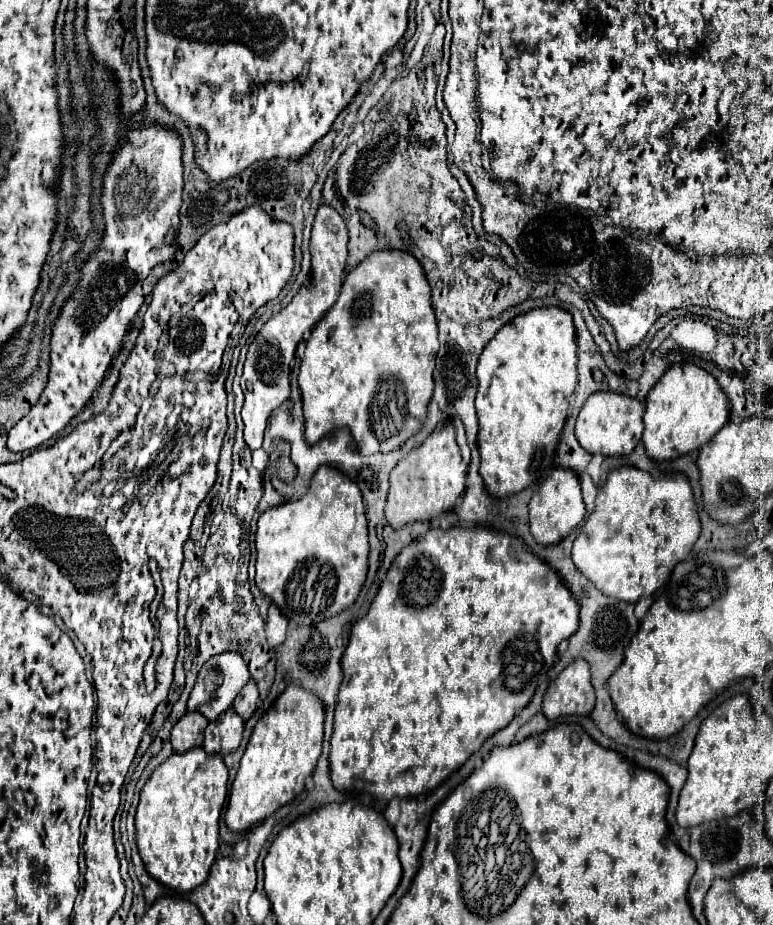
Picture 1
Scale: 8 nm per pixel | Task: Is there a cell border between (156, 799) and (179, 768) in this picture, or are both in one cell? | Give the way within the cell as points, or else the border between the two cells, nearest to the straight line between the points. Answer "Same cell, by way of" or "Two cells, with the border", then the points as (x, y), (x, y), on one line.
Same cell, by way of (170, 787)

